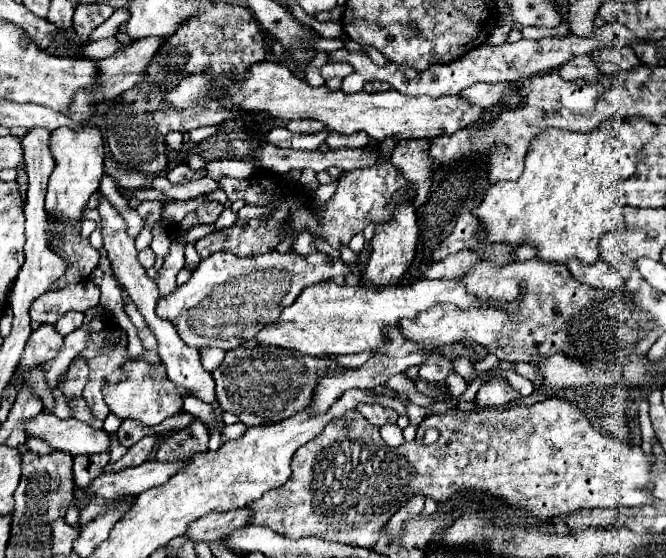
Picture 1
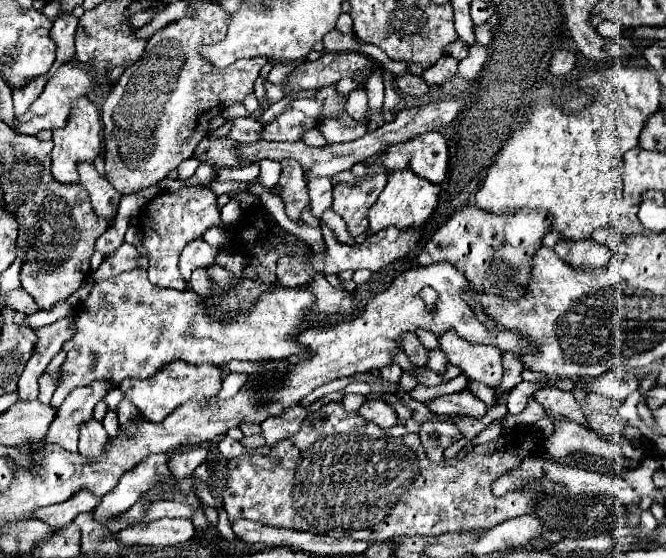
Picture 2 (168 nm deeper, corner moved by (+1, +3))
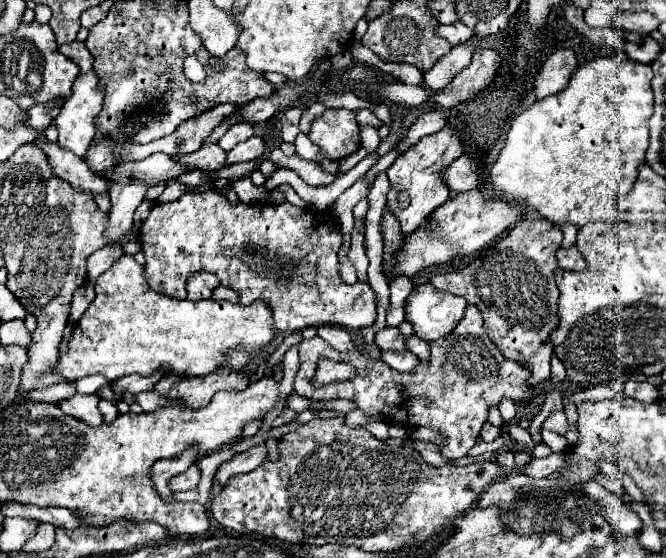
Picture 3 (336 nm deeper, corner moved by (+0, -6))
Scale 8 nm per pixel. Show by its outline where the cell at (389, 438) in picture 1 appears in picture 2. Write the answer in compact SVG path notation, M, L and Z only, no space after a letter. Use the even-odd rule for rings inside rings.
M369 399L361 409L359 415L363 415L365 419L373 421L375 425L379 425L381 429L389 429L393 425L397 425L397 413L393 411L391 405L383 403L383 401L373 401Z

